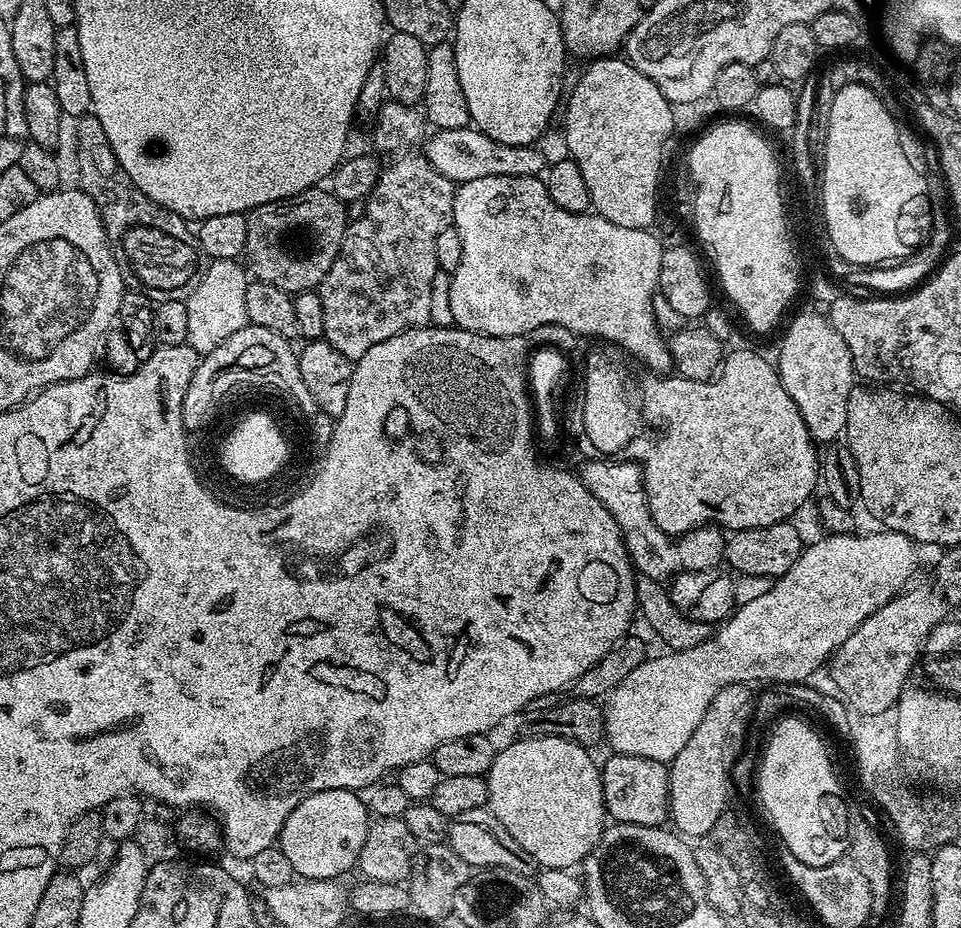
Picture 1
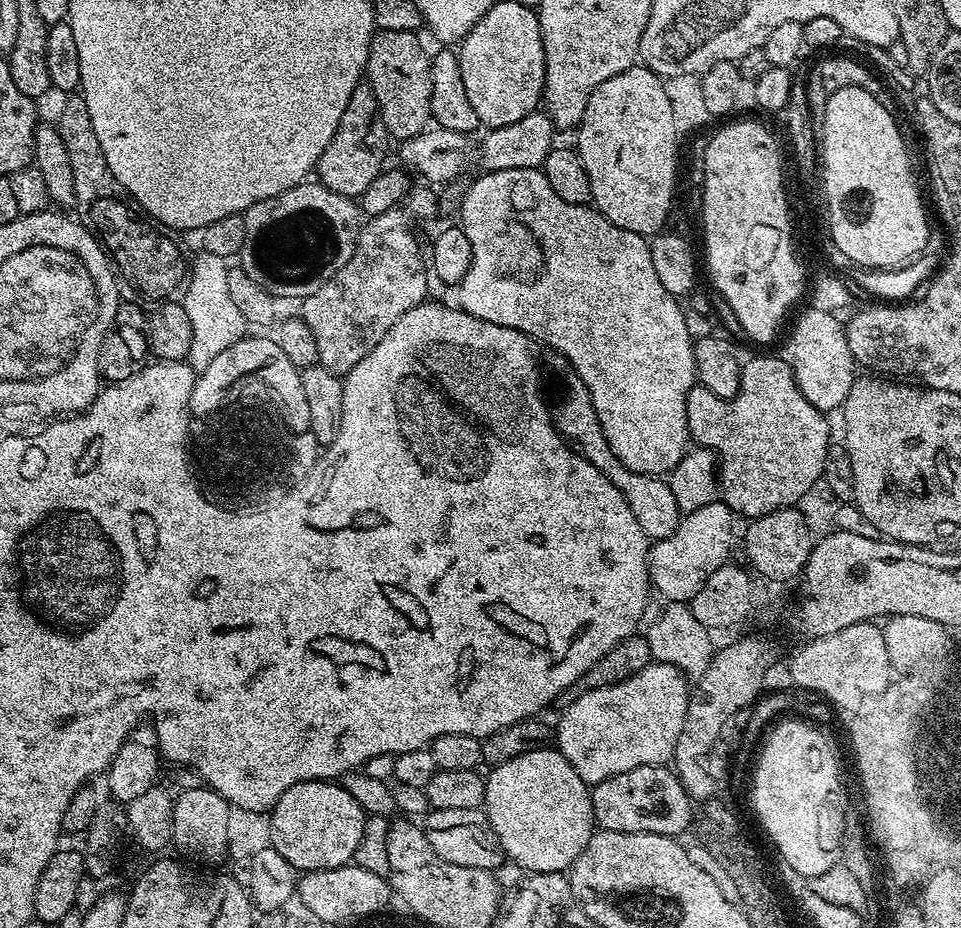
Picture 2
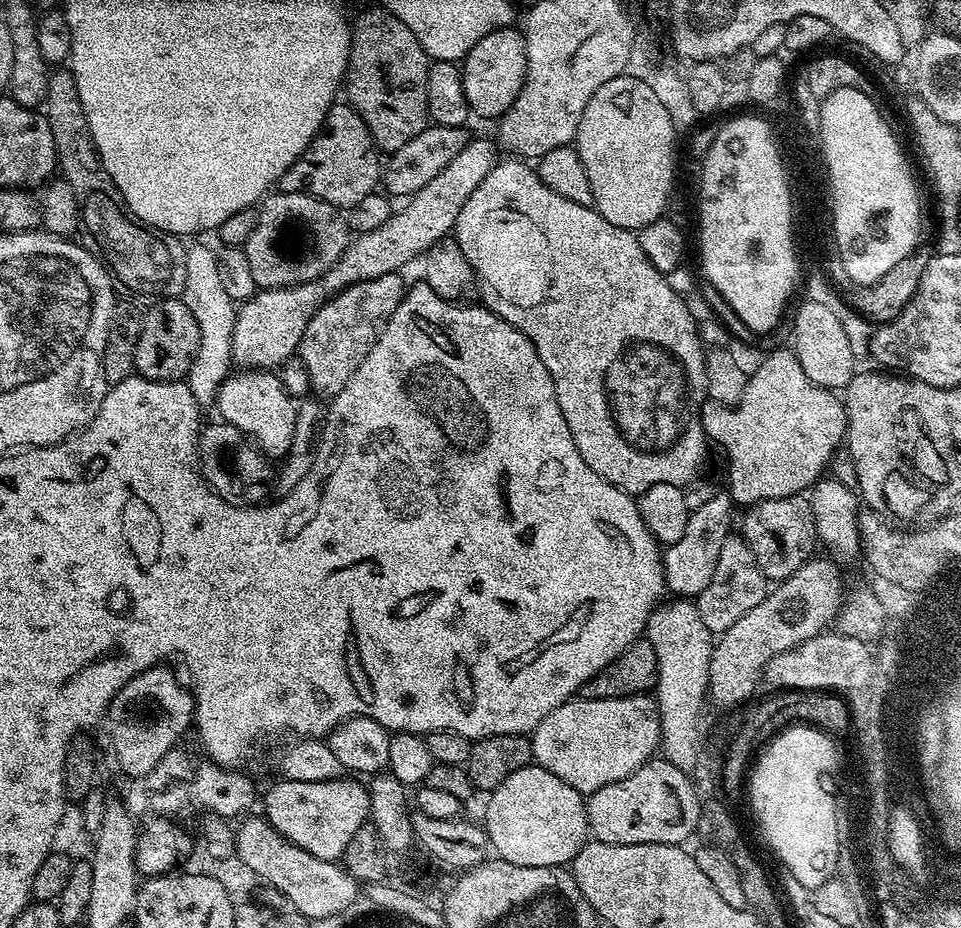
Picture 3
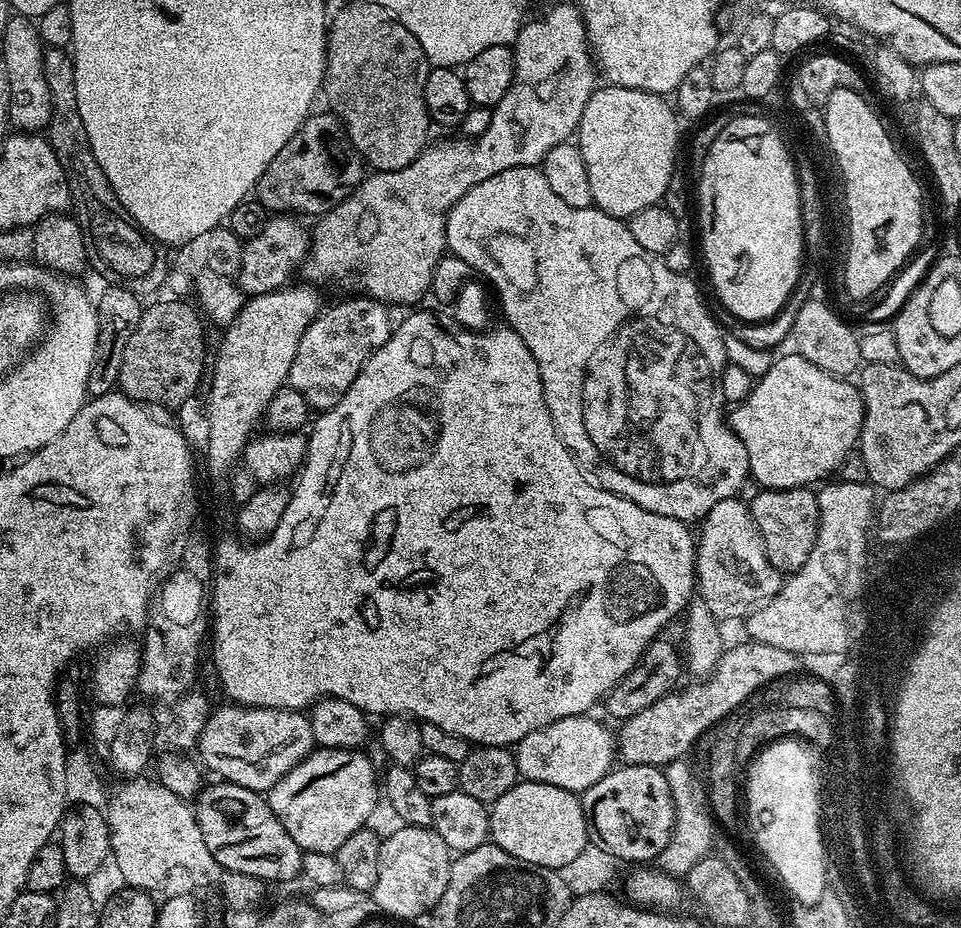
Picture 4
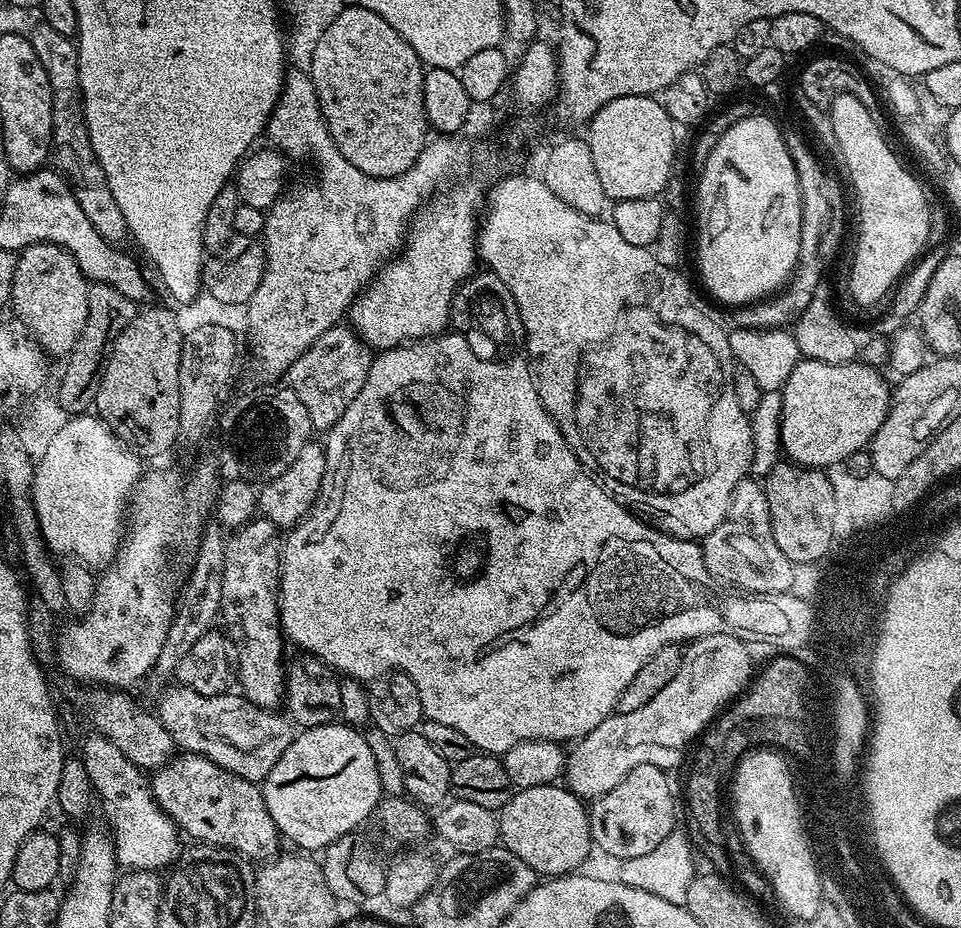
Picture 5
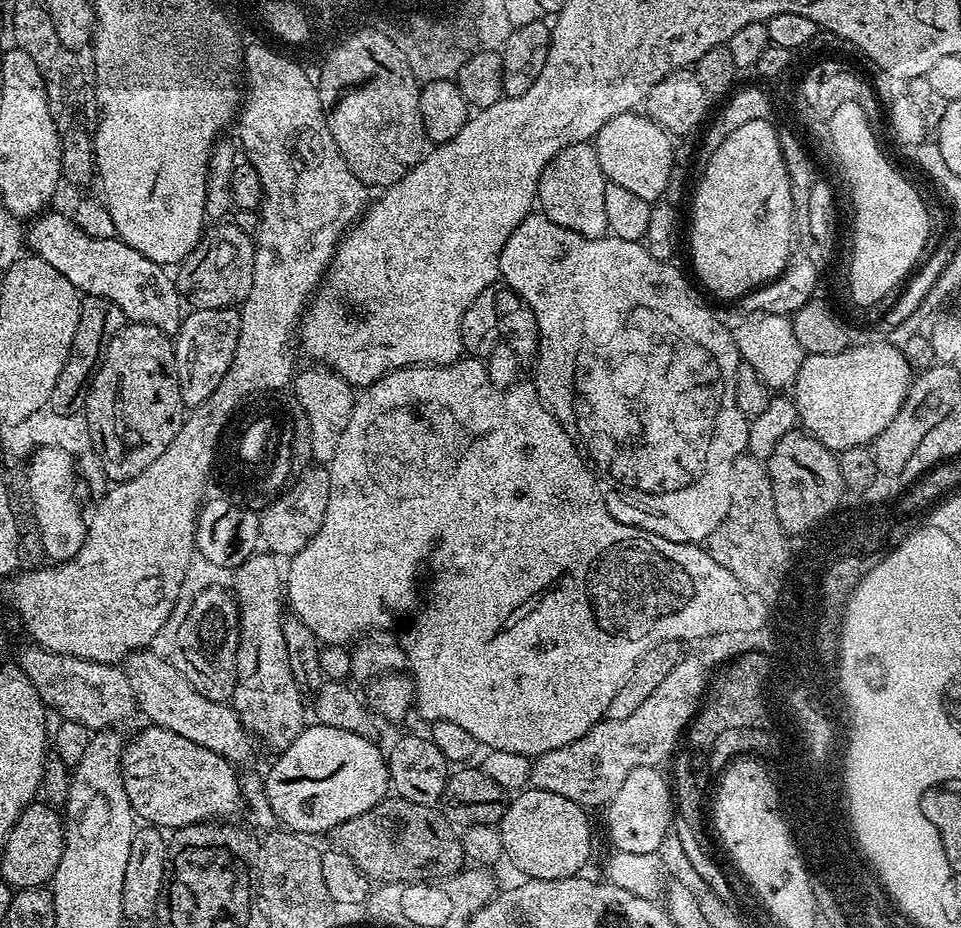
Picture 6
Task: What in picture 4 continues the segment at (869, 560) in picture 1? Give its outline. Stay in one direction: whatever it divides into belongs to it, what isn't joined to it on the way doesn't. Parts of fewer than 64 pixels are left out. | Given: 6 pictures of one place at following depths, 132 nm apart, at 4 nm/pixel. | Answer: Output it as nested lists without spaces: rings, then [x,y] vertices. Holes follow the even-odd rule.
[[[595,715],[571,716],[562,718],[558,722],[550,722],[519,740],[514,746],[516,765],[520,771],[520,780],[530,782],[542,782],[546,786],[558,786],[567,792],[582,794],[594,782],[598,782],[614,767],[614,761],[618,756],[618,740],[612,732],[600,720],[595,720]]]

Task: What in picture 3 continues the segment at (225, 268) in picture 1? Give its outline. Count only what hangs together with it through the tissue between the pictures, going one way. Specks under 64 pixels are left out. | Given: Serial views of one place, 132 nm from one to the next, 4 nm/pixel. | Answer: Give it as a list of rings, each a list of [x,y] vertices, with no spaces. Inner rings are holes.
[[[204,244],[189,247],[184,253],[186,262],[186,282],[182,299],[185,306],[194,314],[194,322],[198,322],[198,354],[194,354],[194,362],[190,366],[186,383],[190,394],[201,406],[215,405],[216,396],[220,393],[220,386],[228,379],[233,371],[234,363],[231,354],[231,338],[234,335],[234,326],[237,305],[226,294],[218,275],[217,253],[208,249]]]

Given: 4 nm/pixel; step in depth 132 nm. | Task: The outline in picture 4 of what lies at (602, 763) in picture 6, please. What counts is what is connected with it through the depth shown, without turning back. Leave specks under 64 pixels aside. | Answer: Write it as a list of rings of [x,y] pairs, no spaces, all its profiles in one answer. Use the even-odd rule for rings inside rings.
[[[747,643],[736,644],[733,648],[725,647],[716,668],[702,682],[692,682],[689,688],[677,687],[658,698],[654,706],[646,706],[642,714],[634,714],[634,718],[623,721],[619,725],[620,732],[618,728],[619,759],[625,764],[657,766],[679,761],[688,756],[686,754],[691,750],[692,743],[707,728],[715,729],[761,688],[797,671],[798,656],[795,652],[778,650],[778,646]]]

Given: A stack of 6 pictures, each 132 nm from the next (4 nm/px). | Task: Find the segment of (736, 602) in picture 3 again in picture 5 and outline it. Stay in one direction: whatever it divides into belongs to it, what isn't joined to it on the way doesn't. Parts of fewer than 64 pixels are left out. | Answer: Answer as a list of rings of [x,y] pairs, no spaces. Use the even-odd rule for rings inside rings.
[[[745,478],[738,482],[738,486],[734,486],[726,518],[708,535],[708,564],[720,576],[739,580],[748,587],[764,591],[782,589],[789,585],[791,572],[789,565],[785,563],[786,554],[782,554],[782,550],[778,550],[778,544],[772,541],[772,515],[770,502],[766,502],[764,485],[759,479],[752,479]]]

